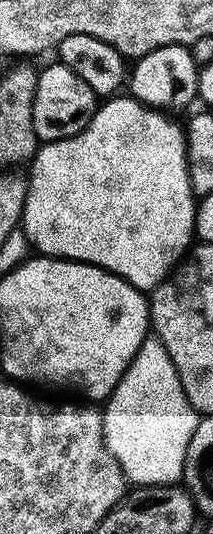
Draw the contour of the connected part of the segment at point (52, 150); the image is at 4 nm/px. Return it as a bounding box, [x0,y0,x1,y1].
[20,96,196,292]

